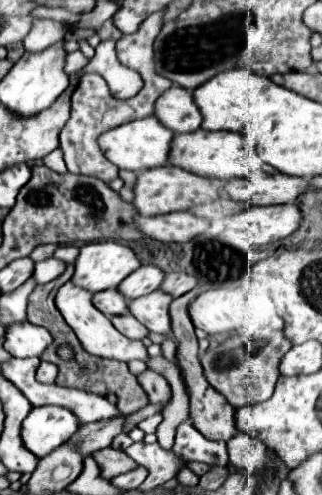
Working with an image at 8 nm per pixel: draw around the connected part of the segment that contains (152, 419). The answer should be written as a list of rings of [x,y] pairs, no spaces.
[[[154,414],[154,416],[147,417],[146,420],[142,420],[138,424],[138,428],[143,430],[145,434],[155,433],[160,422],[162,422],[162,414]]]

